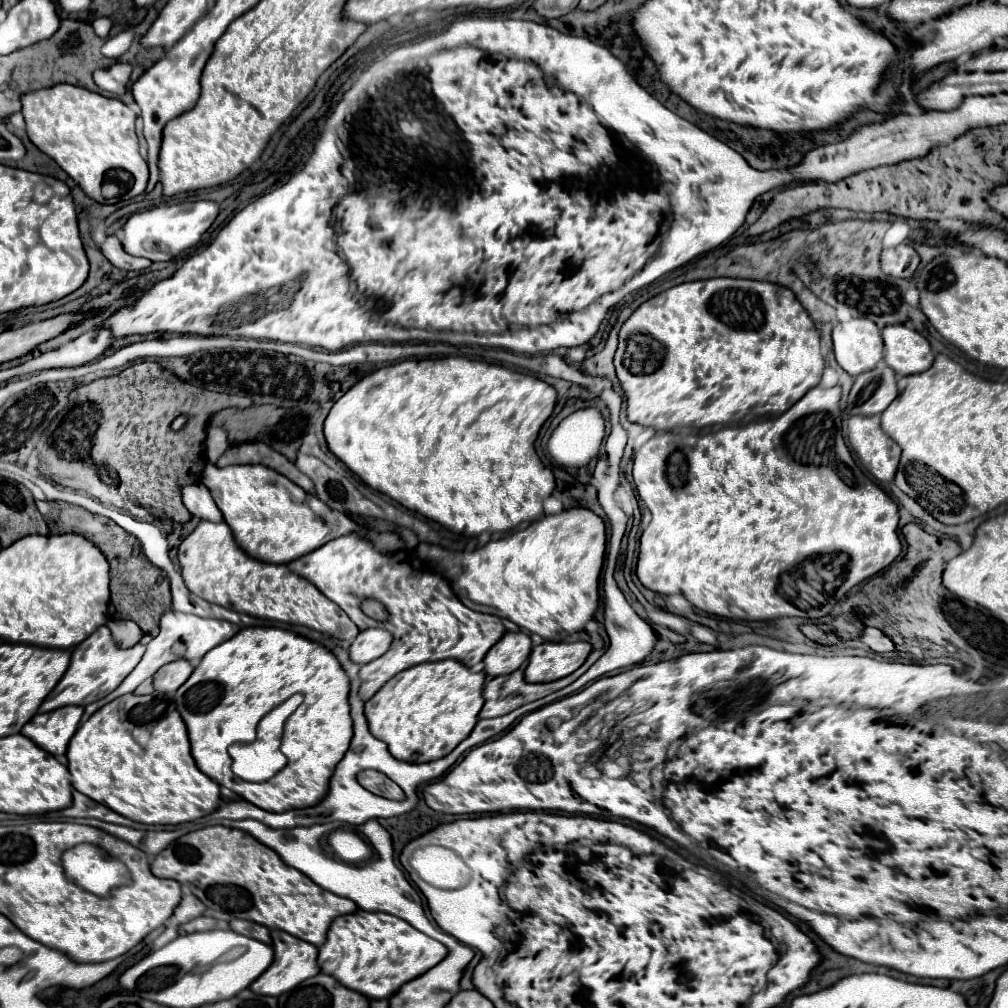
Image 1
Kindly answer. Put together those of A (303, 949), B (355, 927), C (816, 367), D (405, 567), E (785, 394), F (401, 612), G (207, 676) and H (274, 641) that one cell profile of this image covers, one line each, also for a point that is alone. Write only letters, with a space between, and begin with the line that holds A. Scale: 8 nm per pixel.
A
B
C E
D F
G H

